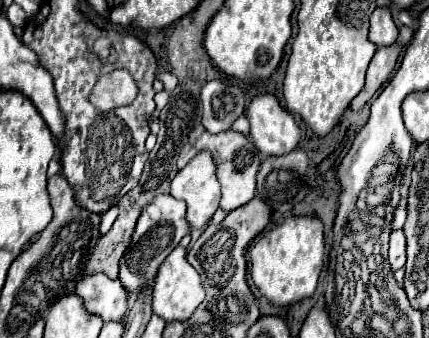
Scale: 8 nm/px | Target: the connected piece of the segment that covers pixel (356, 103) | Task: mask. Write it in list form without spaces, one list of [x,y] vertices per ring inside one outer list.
[[[401,27],[399,29],[399,37],[393,45],[389,47],[379,47],[369,63],[369,69],[367,69],[367,81],[365,81],[365,87],[361,89],[361,93],[351,101],[351,109],[353,111],[359,111],[377,91],[379,87],[389,79],[391,71],[395,69],[395,63],[399,59],[399,53],[401,49],[413,39],[413,29],[409,27]]]

